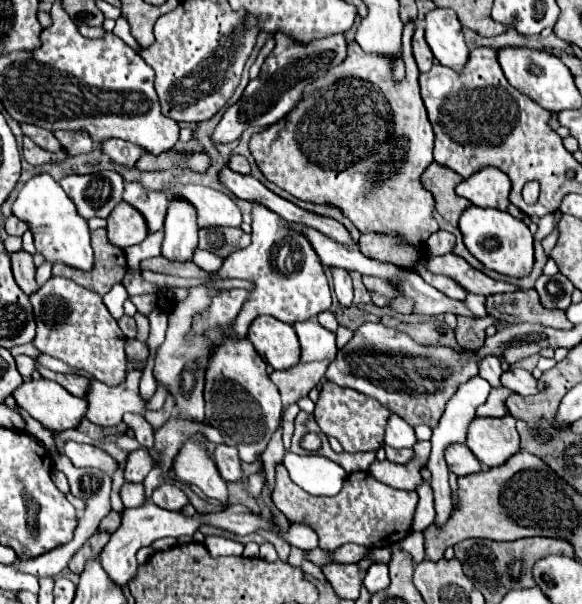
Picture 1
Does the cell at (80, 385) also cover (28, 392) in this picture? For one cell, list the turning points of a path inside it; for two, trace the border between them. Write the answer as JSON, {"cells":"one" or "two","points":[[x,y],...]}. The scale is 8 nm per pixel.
{"cells":"two","points":[[42,378],[57,382],[74,396],[84,397]]}

